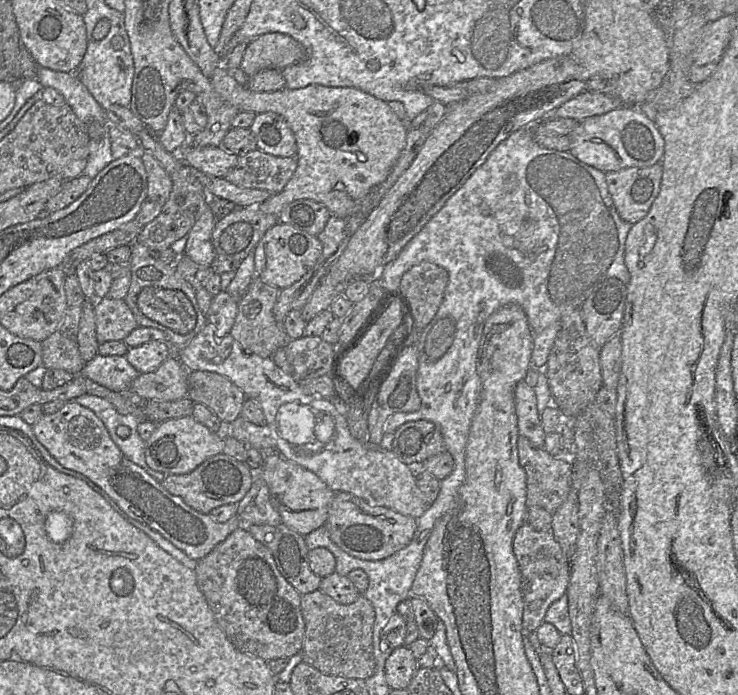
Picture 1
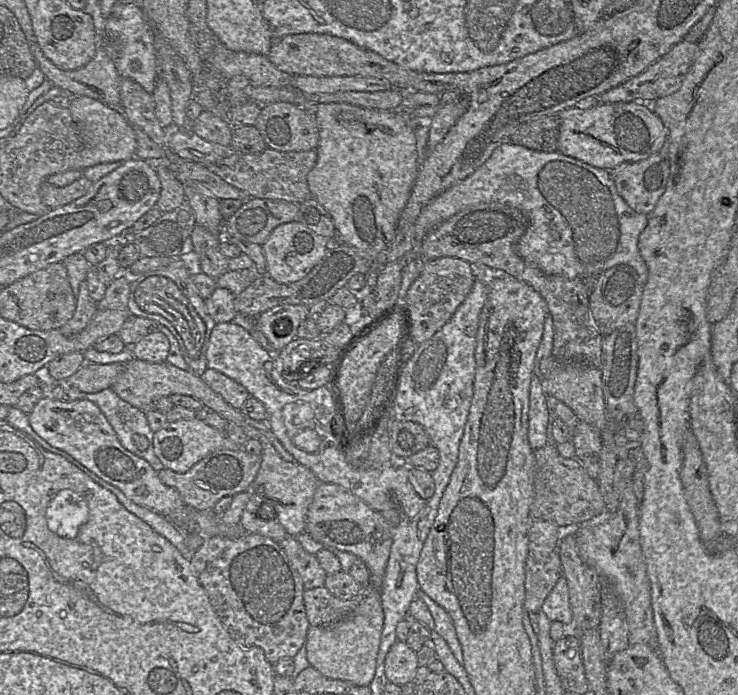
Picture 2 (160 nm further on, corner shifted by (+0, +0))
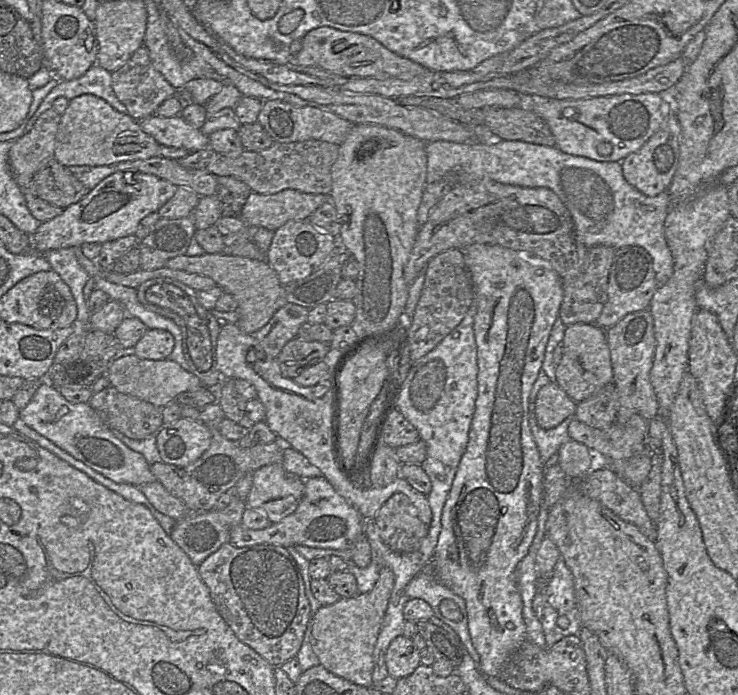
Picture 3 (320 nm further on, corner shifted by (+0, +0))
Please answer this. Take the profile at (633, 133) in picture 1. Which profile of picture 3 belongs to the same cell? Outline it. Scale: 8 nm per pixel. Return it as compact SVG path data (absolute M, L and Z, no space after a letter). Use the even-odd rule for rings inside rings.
M492 89L463 94L452 99L464 109L485 106L529 109L548 123L556 147L562 152L597 162L621 162L631 153L640 150L673 113L673 105L655 93L573 100L527 95L510 89Z

